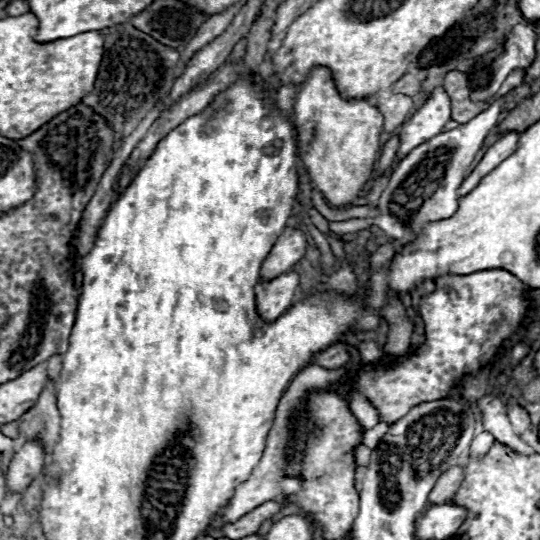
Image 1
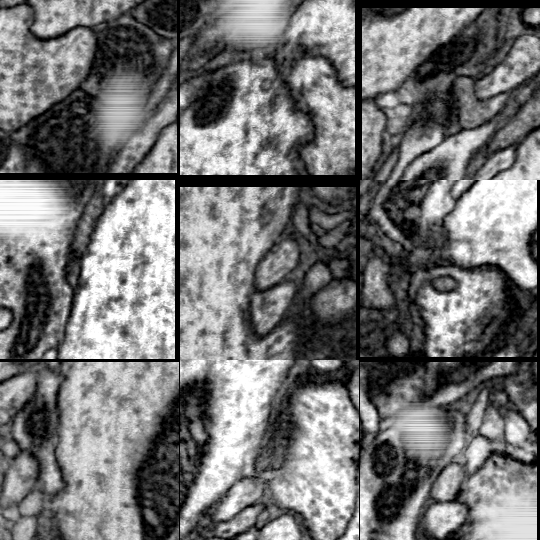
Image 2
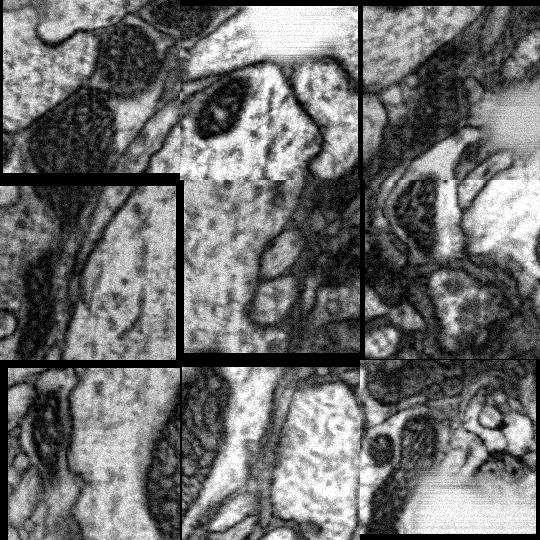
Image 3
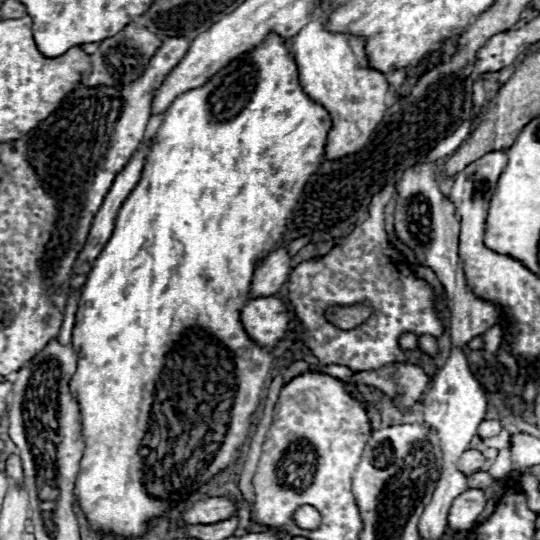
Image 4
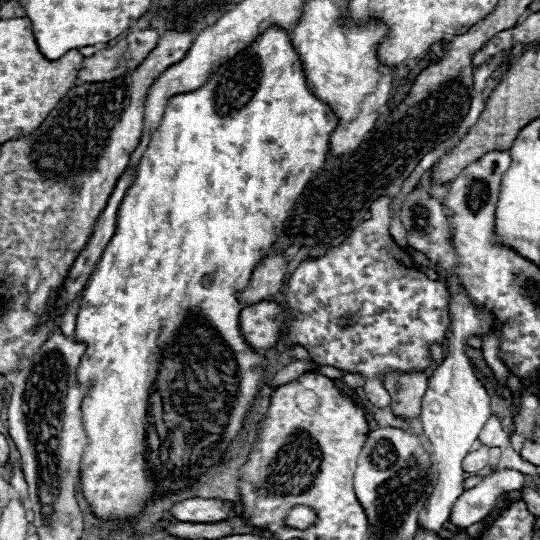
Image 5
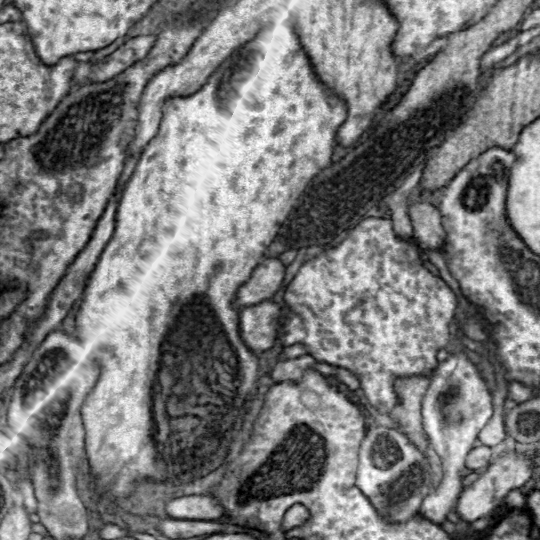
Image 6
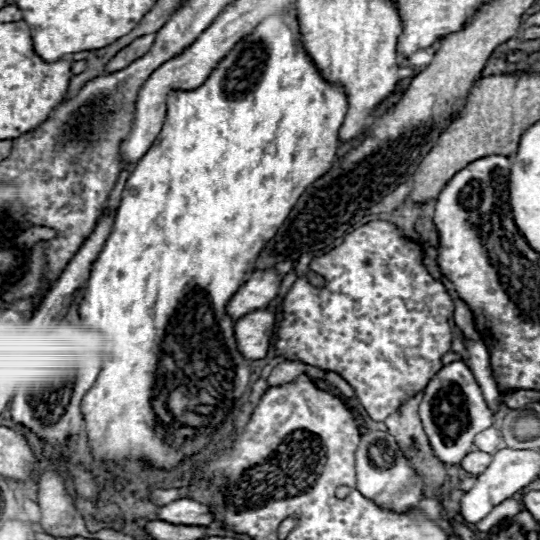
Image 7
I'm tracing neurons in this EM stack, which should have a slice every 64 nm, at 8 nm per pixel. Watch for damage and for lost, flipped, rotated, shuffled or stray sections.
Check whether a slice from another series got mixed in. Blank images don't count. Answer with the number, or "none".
none

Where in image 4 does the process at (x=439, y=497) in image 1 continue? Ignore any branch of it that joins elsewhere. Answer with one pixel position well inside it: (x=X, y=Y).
(x=470, y=462)

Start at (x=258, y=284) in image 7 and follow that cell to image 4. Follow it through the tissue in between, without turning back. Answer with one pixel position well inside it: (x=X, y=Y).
(x=270, y=276)

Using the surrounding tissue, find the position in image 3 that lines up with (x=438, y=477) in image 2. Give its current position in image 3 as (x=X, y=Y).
(x=437, y=469)

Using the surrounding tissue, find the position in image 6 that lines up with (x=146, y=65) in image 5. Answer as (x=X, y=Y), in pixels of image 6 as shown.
(x=144, y=68)

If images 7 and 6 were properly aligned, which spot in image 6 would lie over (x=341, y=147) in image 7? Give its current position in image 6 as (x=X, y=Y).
(x=343, y=144)

